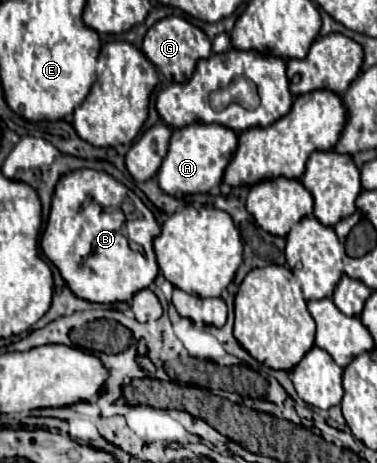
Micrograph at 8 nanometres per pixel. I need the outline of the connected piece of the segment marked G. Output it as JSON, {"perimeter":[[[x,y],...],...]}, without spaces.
{"perimeter":[[[168,16],[160,22],[156,22],[144,36],[144,44],[142,44],[142,52],[146,54],[146,58],[164,74],[166,80],[170,82],[188,82],[194,68],[196,68],[196,62],[202,60],[202,58],[208,58],[212,54],[212,48],[210,48],[210,40],[208,36],[196,28],[194,24],[186,22],[184,18],[178,18],[178,16]]]}

